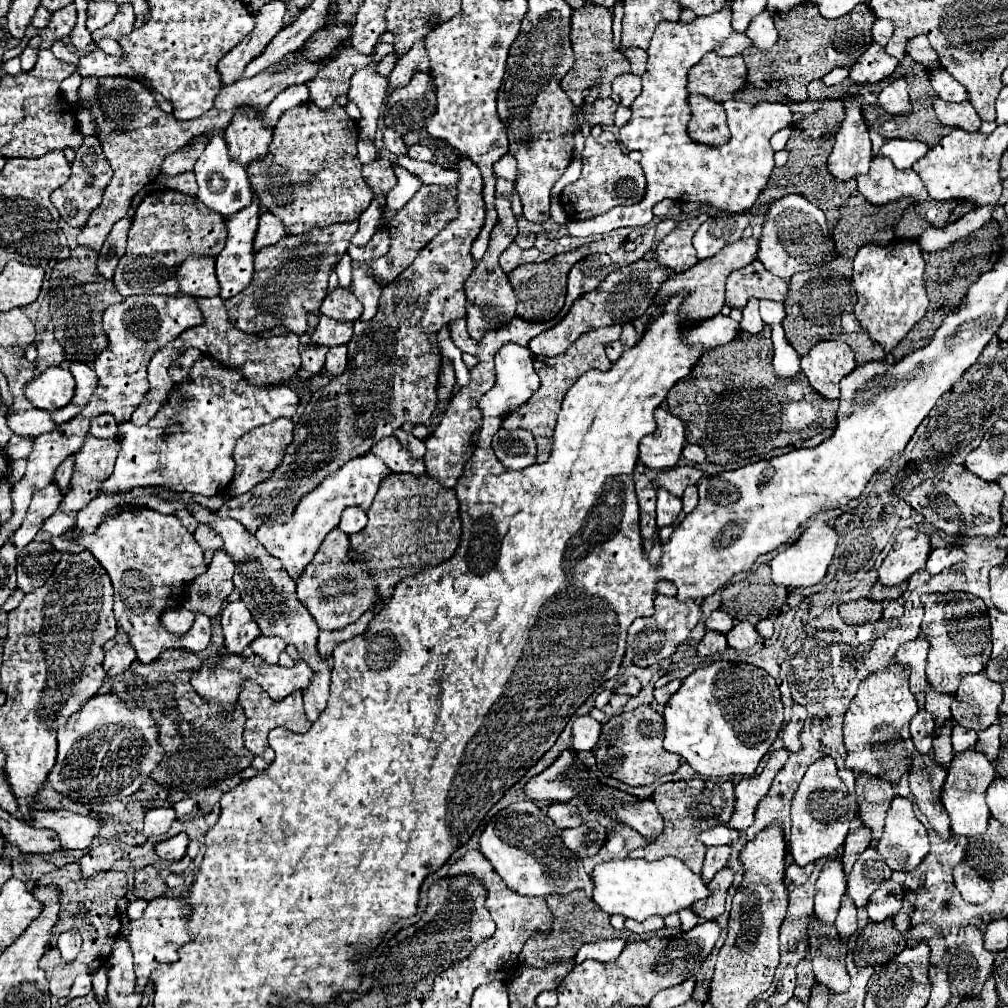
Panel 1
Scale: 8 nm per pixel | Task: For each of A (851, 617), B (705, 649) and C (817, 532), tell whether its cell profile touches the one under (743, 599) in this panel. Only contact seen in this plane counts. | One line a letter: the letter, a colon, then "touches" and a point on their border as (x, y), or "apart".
A: apart
B: apart
C: touches (771, 578)

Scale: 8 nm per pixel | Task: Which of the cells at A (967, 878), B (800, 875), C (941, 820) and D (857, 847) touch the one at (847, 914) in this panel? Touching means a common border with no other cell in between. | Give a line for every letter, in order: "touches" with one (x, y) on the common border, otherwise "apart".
A: apart
B: apart
C: apart
D: apart

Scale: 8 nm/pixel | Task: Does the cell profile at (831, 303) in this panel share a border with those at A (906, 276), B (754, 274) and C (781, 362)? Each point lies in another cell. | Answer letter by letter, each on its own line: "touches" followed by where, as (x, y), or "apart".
A: touches (855, 314)
B: touches (787, 291)
C: touches (792, 347)

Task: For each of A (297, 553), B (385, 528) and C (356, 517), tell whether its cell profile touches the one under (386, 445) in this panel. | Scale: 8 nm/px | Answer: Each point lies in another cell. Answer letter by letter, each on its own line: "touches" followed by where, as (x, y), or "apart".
A: touches (377, 456)
B: touches (409, 473)
C: apart

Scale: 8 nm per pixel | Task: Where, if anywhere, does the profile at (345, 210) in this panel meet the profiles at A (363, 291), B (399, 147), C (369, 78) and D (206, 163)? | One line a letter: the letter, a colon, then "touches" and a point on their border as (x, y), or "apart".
A: apart
B: apart
C: touches (357, 129)
D: touches (254, 191)

